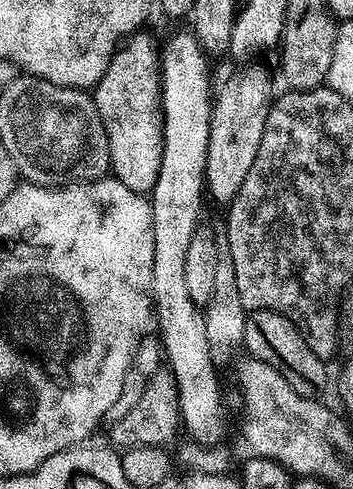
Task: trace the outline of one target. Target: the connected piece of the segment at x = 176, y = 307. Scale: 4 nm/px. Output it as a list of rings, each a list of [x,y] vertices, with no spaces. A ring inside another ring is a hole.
[[[194,33],[179,34],[171,38],[161,50],[161,77],[163,79],[163,155],[161,172],[157,172],[157,184],[149,195],[151,215],[153,216],[153,280],[151,281],[151,301],[153,314],[157,319],[157,334],[171,375],[179,389],[179,417],[182,429],[192,443],[197,446],[212,447],[224,445],[227,434],[227,418],[223,415],[223,396],[219,392],[219,378],[215,375],[215,362],[211,359],[213,343],[206,334],[204,311],[189,296],[185,285],[185,251],[189,240],[193,240],[196,230],[200,229],[199,213],[203,210],[205,198],[205,164],[209,148],[209,128],[211,127],[211,107],[213,105],[213,86],[207,79],[208,55],[199,47]]]

